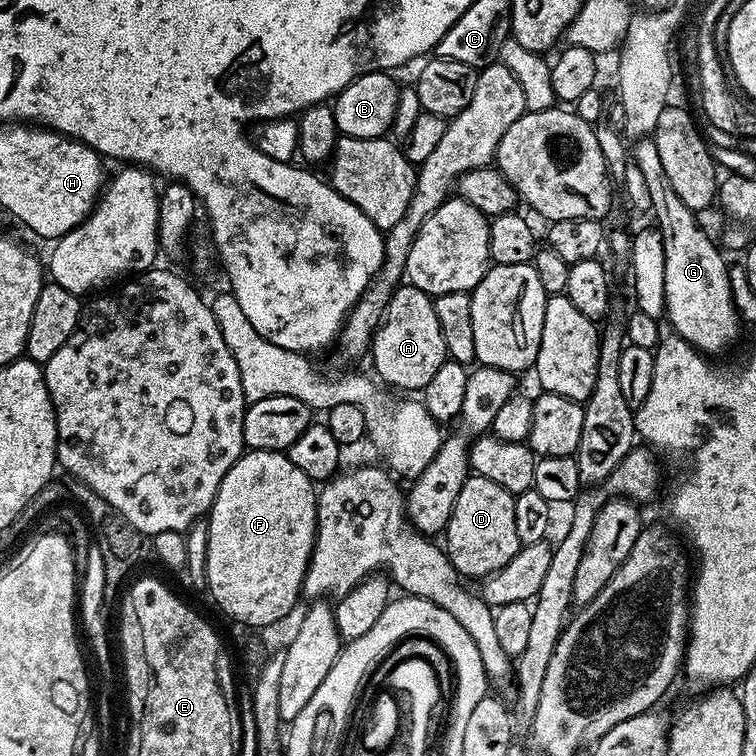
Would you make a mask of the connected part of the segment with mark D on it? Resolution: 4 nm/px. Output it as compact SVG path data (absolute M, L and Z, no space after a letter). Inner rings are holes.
M469 475L458 493L458 502L450 514L448 527L442 533L442 544L448 553L454 570L461 577L483 578L502 570L514 554L518 554L521 542L514 522L516 496L510 490L490 482L490 478Z

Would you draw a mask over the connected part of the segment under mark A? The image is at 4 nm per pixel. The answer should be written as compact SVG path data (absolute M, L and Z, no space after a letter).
M401 283L388 299L384 318L376 333L372 335L370 357L376 367L375 375L385 385L393 384L396 388L405 388L405 393L419 393L434 378L438 366L448 359L446 338L442 338L442 326L434 315L433 297L427 296L412 284Z

